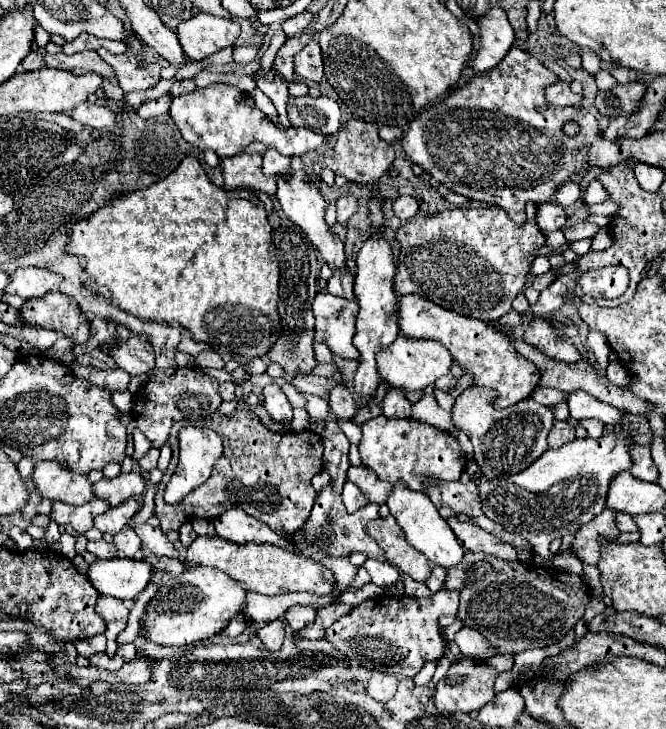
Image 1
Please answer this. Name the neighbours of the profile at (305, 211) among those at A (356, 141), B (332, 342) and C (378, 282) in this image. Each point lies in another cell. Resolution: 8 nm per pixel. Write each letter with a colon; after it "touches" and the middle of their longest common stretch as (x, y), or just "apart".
A: apart
B: touches (340, 296)
C: touches (352, 287)

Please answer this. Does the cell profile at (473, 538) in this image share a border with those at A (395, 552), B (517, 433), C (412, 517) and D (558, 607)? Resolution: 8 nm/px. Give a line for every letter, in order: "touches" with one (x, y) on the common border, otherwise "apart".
A: apart
B: apart
C: touches (454, 534)
D: touches (504, 559)

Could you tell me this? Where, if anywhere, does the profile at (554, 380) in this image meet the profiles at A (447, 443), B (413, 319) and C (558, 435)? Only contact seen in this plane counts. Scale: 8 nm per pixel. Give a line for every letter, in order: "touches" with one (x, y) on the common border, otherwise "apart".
A: apart
B: touches (525, 358)
C: apart

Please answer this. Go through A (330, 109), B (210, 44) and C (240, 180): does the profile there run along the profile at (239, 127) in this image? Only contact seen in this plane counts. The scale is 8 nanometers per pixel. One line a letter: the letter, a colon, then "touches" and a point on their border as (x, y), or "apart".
A: touches (312, 130)
B: apart
C: touches (233, 155)

